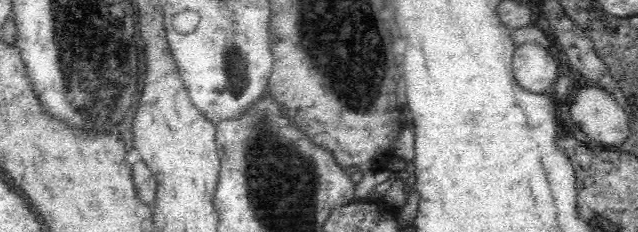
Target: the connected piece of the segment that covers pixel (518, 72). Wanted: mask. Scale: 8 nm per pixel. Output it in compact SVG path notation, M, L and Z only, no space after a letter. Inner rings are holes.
M527 42L527 44L520 44L513 56L513 74L517 83L527 91L533 93L545 93L551 91L557 80L558 62L555 62L549 54L547 48L543 48L537 42Z

